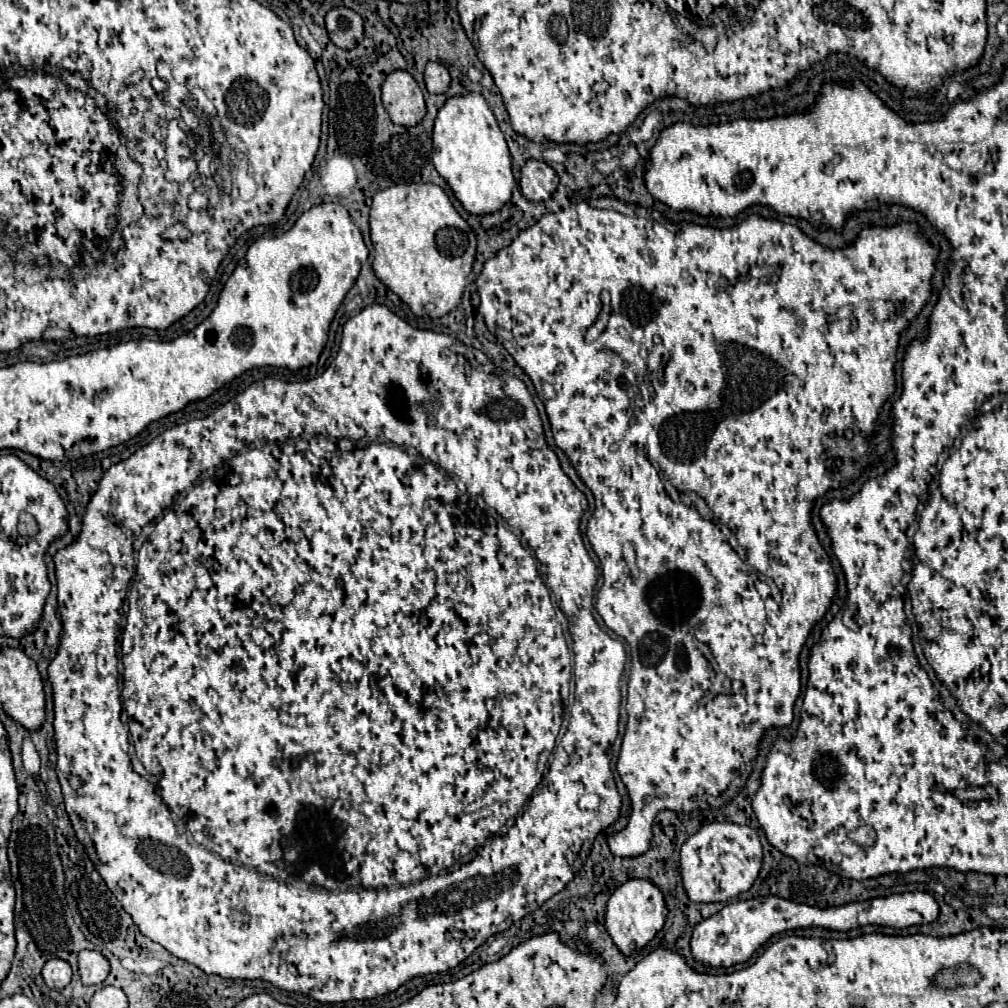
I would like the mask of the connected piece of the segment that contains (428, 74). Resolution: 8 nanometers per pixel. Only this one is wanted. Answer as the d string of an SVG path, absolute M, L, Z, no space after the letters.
M428 62L424 70L424 82L426 82L428 92L442 94L450 86L450 74L440 62Z

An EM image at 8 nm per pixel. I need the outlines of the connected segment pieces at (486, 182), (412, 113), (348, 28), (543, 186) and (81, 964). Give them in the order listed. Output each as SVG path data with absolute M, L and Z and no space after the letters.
M480 92L452 96L444 102L434 122L432 142L432 162L466 212L490 214L510 200L516 184L512 176L512 158L498 122Z
M394 70L382 84L382 104L394 124L416 126L424 114L424 96L412 74L406 70Z
M336 6L326 14L326 30L330 40L344 50L354 48L364 36L360 14L346 6Z
M526 160L520 170L520 190L532 202L542 202L552 196L558 186L558 174L542 160Z
M82 950L78 954L78 968L84 984L102 984L110 974L108 960L96 950Z

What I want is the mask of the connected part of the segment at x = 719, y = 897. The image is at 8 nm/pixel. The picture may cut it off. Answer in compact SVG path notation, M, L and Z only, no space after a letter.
M714 822L692 834L680 850L680 872L692 902L728 902L750 890L762 866L762 844L754 828L732 822Z

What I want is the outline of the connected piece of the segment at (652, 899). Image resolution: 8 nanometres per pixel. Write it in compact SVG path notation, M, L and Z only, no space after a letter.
M628 880L622 884L608 900L606 906L606 930L612 936L614 944L622 954L630 956L636 950L642 950L664 926L668 916L668 908L660 888L650 880Z

